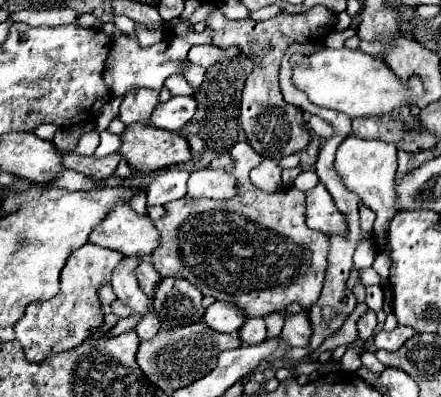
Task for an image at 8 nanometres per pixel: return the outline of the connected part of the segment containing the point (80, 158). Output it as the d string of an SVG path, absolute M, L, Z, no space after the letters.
M66 153L64 155L64 167L86 173L94 179L102 179L102 177L108 177L116 171L116 165L120 163L120 159L122 159L120 153L112 153L112 155L102 157L102 159L84 157L84 155L76 155L76 153Z

